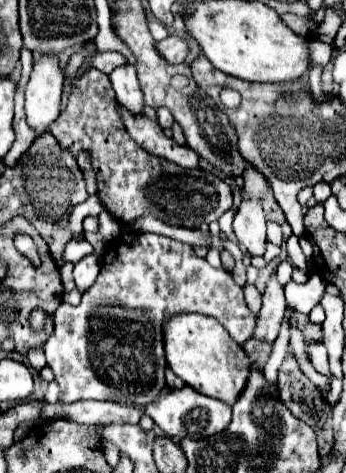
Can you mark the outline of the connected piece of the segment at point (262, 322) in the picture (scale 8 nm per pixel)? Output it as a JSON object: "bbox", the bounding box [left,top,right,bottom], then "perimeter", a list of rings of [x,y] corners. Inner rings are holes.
{"bbox":[253,275,287,343],"perimeter":[[[271,275],[267,289],[263,293],[261,311],[257,315],[257,325],[255,325],[255,333],[253,333],[255,339],[267,341],[267,343],[273,343],[277,339],[281,319],[283,319],[283,313],[285,313],[285,305],[287,305],[287,301],[285,301],[283,289],[277,283],[277,277]]]}

